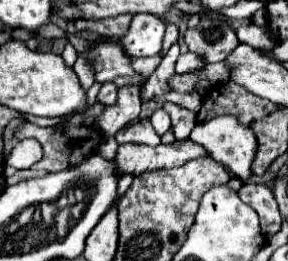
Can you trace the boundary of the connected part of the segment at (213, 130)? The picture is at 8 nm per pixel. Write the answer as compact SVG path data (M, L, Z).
M214 117L208 123L198 123L192 133L190 139L198 145L202 145L208 153L208 157L212 157L214 161L226 165L238 179L246 181L252 175L252 159L256 157L256 133L250 127L244 127L236 117Z

